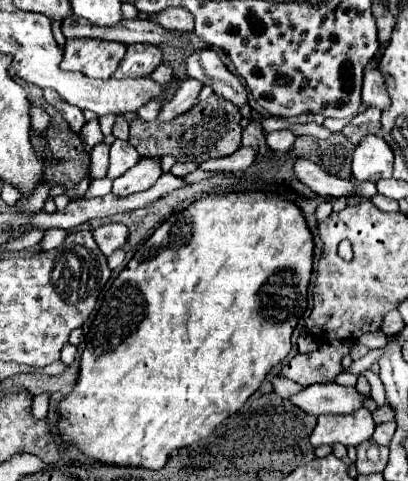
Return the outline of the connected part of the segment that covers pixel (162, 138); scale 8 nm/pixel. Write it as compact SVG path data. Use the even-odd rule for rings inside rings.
M211 94L207 100L199 102L189 112L181 114L181 118L173 118L173 122L143 122L141 118L131 122L129 142L135 150L149 158L149 156L163 156L171 154L177 162L205 162L211 158L225 158L231 156L235 150L241 148L241 114L237 106L225 102L225 98Z

